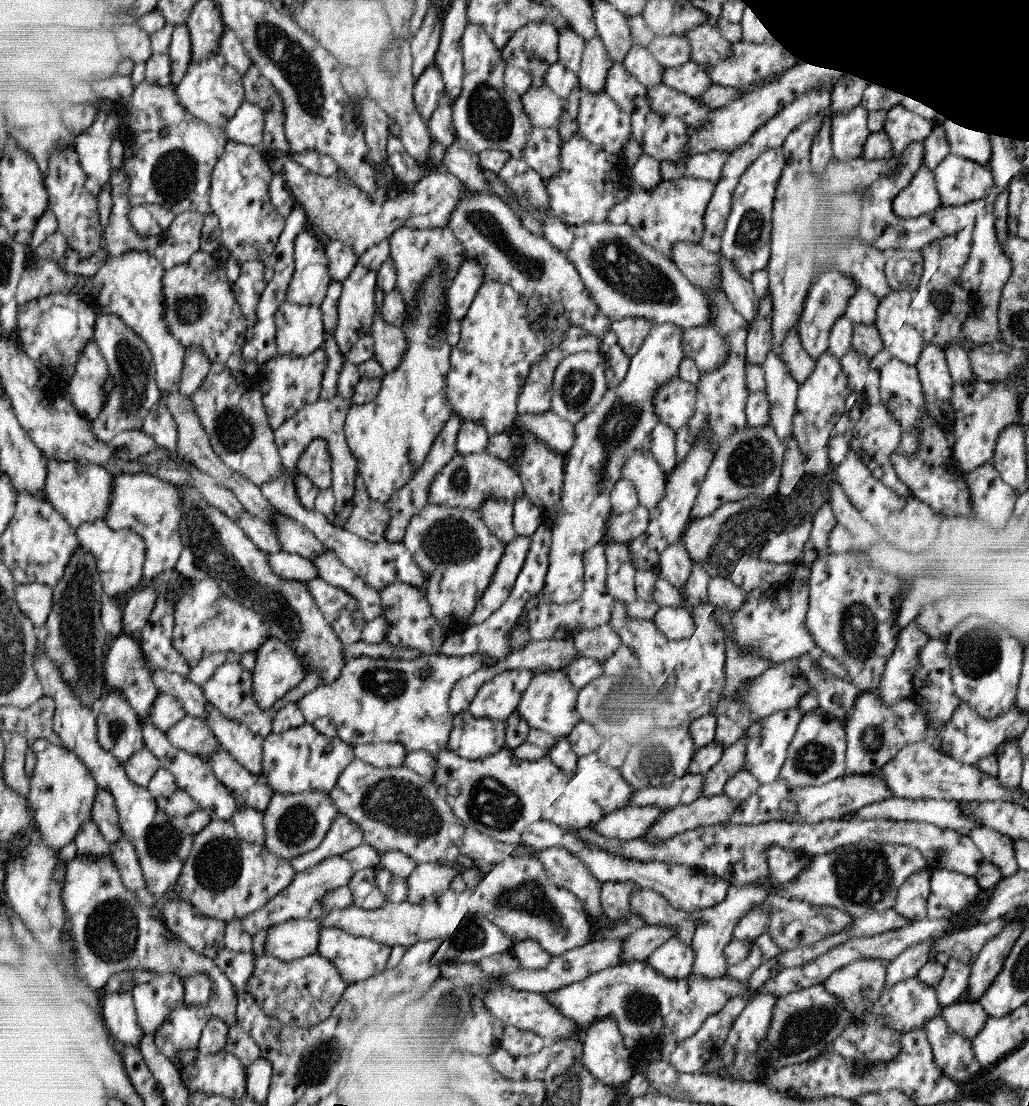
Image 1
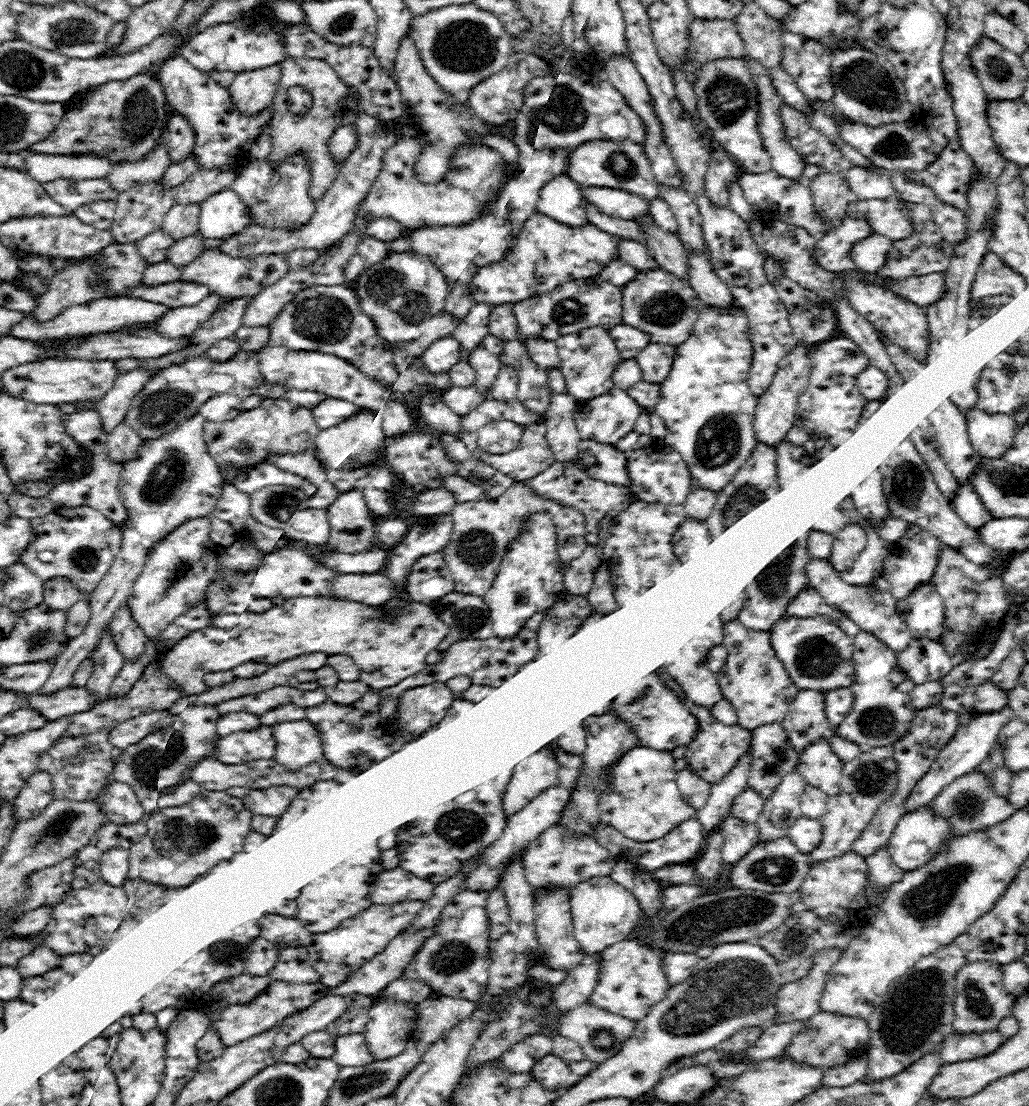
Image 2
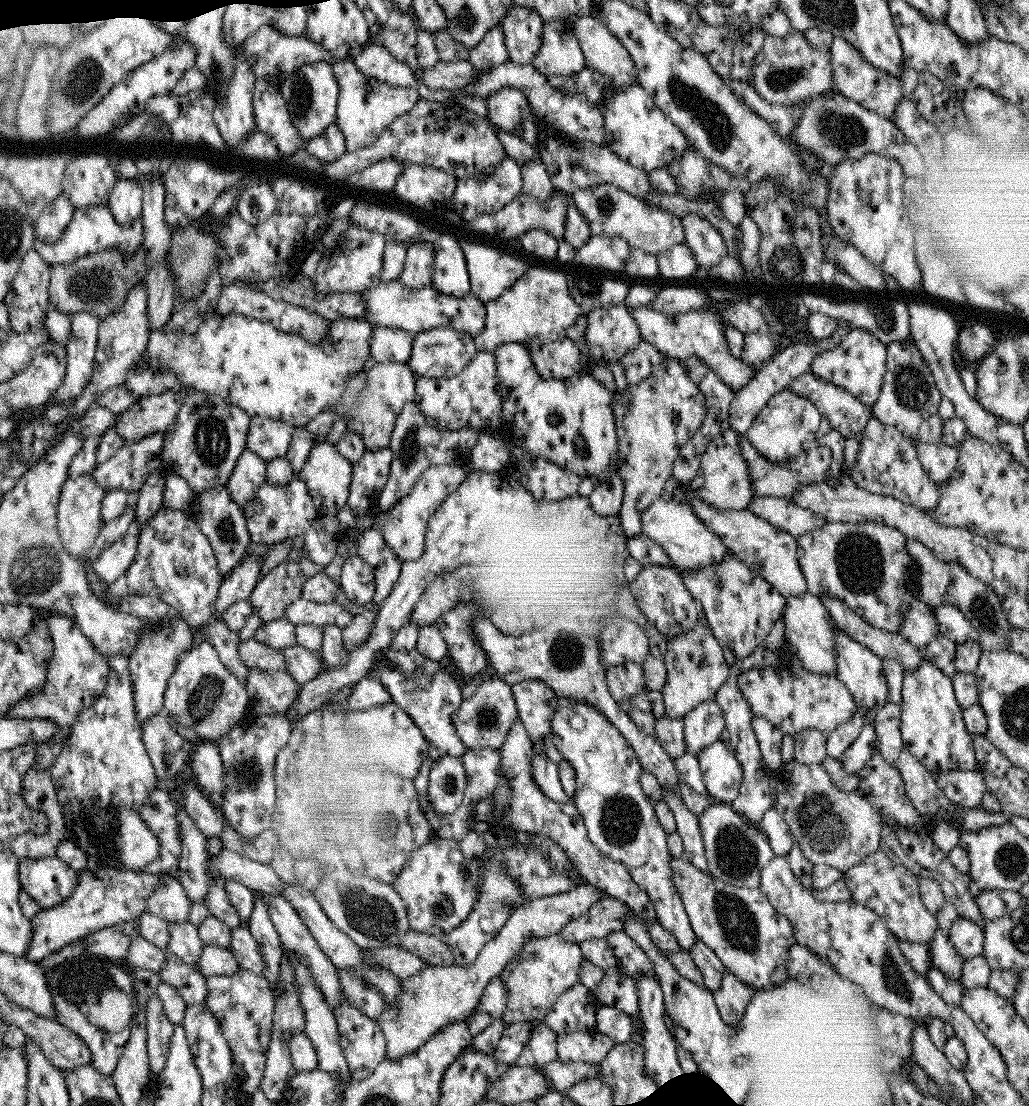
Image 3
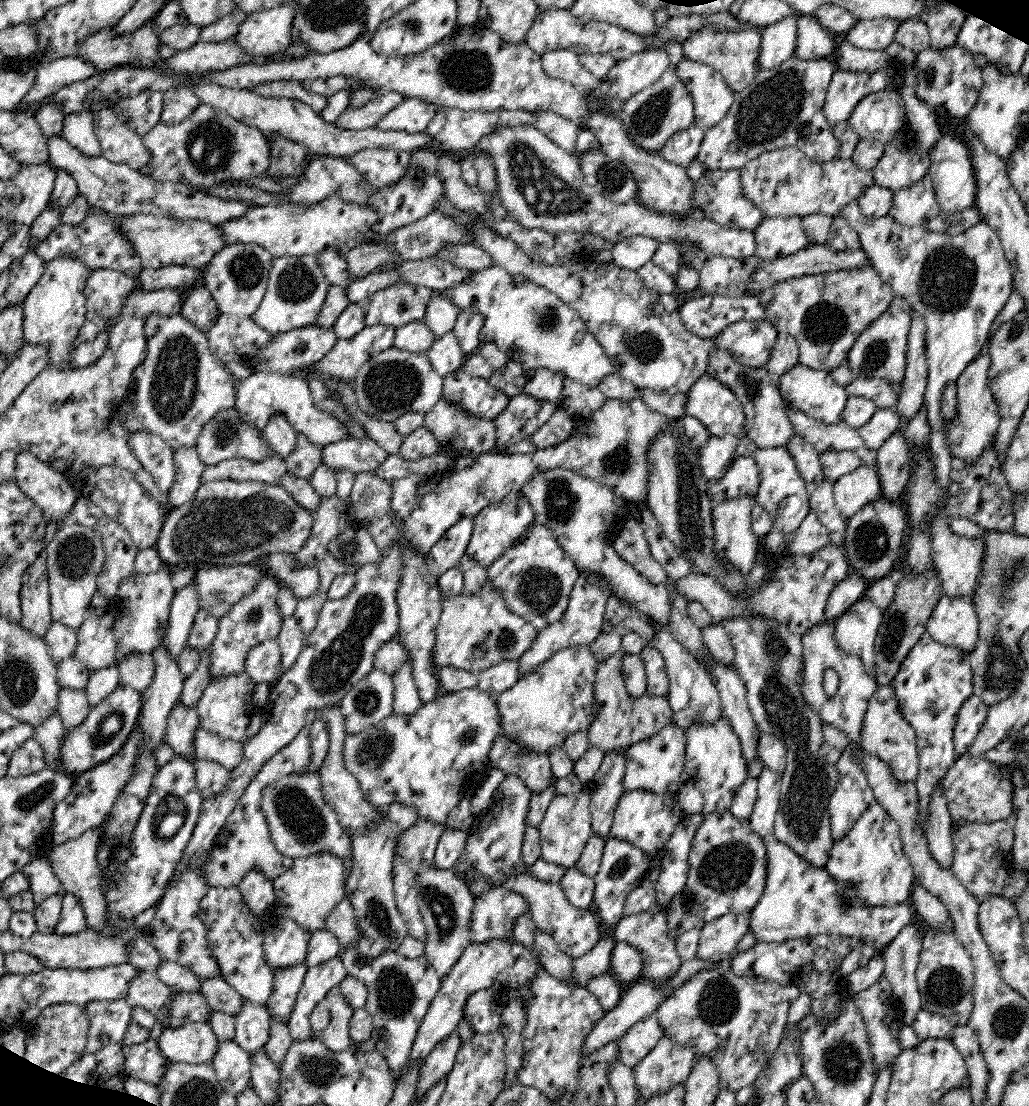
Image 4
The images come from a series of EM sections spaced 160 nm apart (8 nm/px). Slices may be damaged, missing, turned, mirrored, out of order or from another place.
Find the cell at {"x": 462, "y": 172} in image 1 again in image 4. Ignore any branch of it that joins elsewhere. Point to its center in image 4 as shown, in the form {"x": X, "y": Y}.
{"x": 416, "y": 850}

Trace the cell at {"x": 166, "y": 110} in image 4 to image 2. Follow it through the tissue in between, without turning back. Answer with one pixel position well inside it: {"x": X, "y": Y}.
{"x": 710, "y": 39}

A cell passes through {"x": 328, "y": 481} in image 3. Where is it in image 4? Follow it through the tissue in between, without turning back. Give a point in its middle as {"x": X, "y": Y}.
{"x": 479, "y": 397}

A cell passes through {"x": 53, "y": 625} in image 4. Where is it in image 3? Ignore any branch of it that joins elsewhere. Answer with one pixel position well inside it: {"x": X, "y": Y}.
{"x": 185, "y": 941}

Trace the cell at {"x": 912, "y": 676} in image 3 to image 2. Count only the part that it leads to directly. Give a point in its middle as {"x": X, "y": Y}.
{"x": 238, "y": 1023}

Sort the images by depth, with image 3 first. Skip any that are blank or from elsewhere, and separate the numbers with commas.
3, 2, 1, 4

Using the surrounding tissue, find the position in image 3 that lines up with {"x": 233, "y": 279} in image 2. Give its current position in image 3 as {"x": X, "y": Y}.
{"x": 218, "y": 864}

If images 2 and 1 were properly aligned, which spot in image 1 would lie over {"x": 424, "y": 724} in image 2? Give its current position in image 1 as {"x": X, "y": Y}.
{"x": 290, "y": 445}

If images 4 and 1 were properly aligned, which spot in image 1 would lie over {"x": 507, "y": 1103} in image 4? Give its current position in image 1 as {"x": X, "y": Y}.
{"x": 358, "y": 35}

